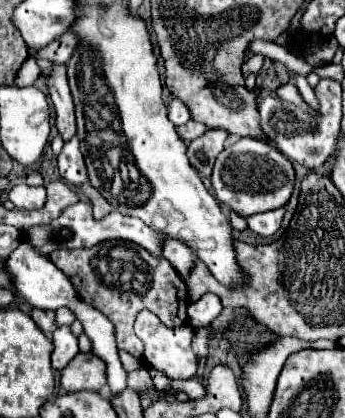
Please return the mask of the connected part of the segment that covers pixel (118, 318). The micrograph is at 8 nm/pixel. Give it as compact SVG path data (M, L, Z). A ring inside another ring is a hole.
M111 240L91 248L79 250L55 250L49 254L55 266L73 282L79 296L101 310L115 324L117 346L127 350L131 356L143 356L143 342L133 334L135 316L147 308L159 316L165 326L181 326L187 322L187 286L183 278L165 258L155 258L147 254L139 244Z

